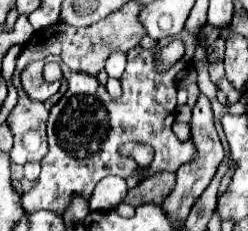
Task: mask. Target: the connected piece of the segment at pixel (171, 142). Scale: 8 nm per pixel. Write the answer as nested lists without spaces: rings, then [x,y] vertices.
[[[182,31],[178,39],[182,39],[186,47],[184,57],[176,61],[168,71],[160,73],[156,65],[156,53],[152,49],[148,51],[134,47],[128,51],[128,65],[120,78],[120,99],[112,99],[96,77],[70,71],[70,77],[66,77],[68,91],[50,109],[48,153],[40,161],[40,179],[32,191],[22,195],[22,207],[28,209],[28,213],[40,210],[62,213],[70,201],[70,195],[80,193],[82,197],[90,199],[100,179],[108,175],[128,177],[136,169],[136,161],[132,157],[124,157],[120,153],[120,147],[130,141],[144,143],[154,149],[154,161],[150,163],[150,171],[146,175],[152,175],[156,171],[176,171],[182,163],[188,163],[192,159],[192,141],[180,141],[172,133],[172,123],[176,113],[174,77],[178,71],[188,67],[194,55],[196,37]]]

